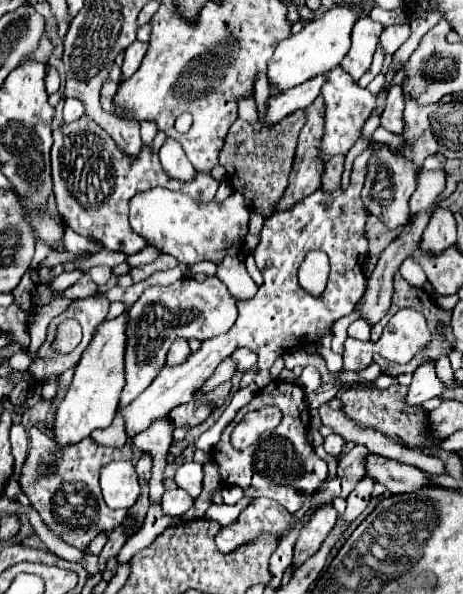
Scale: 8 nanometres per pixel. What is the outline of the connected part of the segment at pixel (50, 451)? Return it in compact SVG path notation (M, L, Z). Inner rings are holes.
M32 427L30 431L30 455L22 467L22 489L28 495L32 507L40 513L40 517L44 519L44 523L48 525L50 531L54 531L62 541L66 541L68 545L74 545L78 549L86 549L88 543L98 535L98 533L110 533L114 527L122 525L126 519L126 509L108 509L108 505L102 499L100 493L100 485L98 485L98 475L100 475L100 467L104 467L110 461L118 461L118 459L132 459L132 447L104 447L104 445L96 445L94 439L84 439L76 445L70 445L66 449L58 449L54 445L54 441L40 429ZM58 451L58 461L56 461L56 475L52 477L44 477L38 479L36 471L38 461L40 459L54 459L54 453Z

